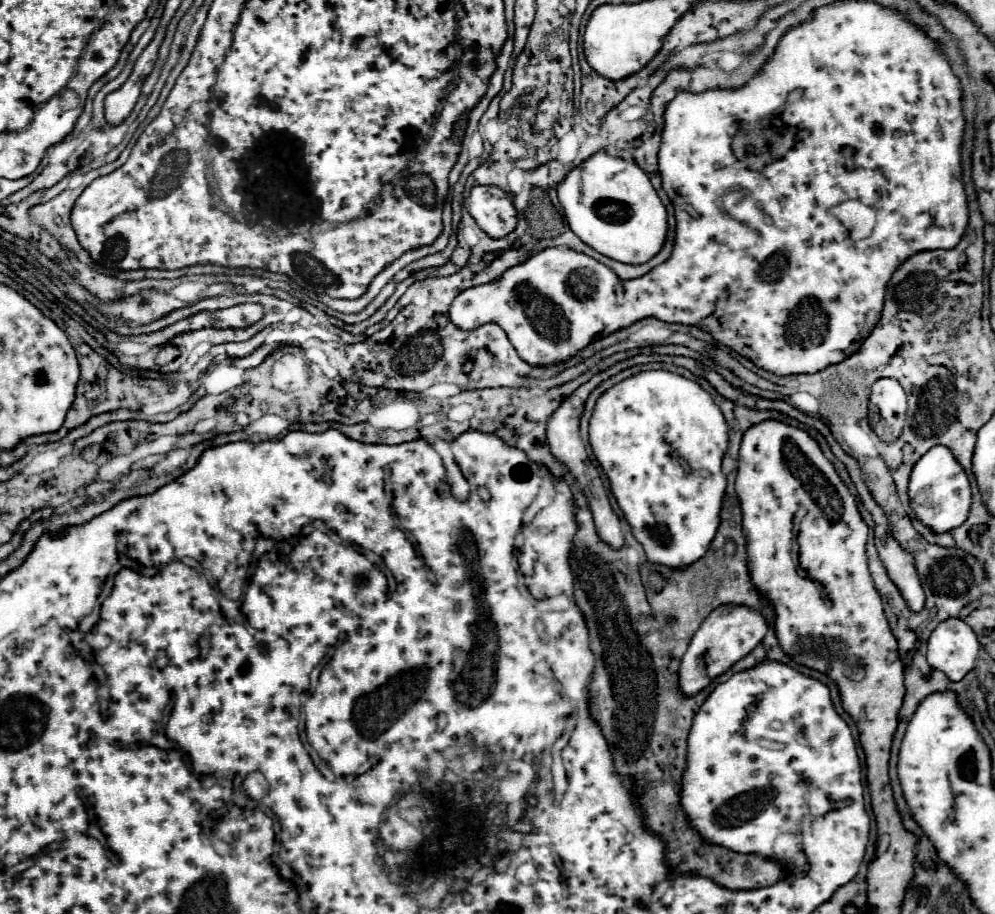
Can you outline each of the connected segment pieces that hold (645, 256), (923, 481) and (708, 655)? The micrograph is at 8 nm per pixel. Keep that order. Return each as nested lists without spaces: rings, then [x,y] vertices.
[[[598,152],[576,166],[558,186],[558,200],[564,208],[570,230],[596,252],[624,264],[644,264],[664,246],[668,216],[650,178],[622,158]]]
[[[946,446],[930,448],[916,462],[908,484],[908,496],[910,496],[910,506],[916,512],[916,518],[936,534],[944,534],[948,530],[962,526],[968,518],[972,502],[968,476]]]
[[[720,606],[716,608],[698,628],[698,632],[692,636],[692,642],[682,658],[680,670],[678,670],[678,686],[680,692],[690,698],[692,694],[702,692],[714,678],[730,670],[740,658],[750,654],[764,638],[766,634],[766,622],[764,618],[746,608],[746,606]]]

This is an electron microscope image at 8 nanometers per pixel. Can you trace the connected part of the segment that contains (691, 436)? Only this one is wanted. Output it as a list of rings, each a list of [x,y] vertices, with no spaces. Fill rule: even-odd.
[[[648,370],[648,372],[640,372],[616,386],[612,386],[606,394],[602,394],[596,402],[594,414],[590,418],[590,446],[594,450],[596,460],[600,462],[606,478],[610,480],[610,490],[620,506],[620,510],[624,512],[634,538],[644,546],[646,558],[652,564],[662,564],[666,568],[672,570],[684,570],[684,566],[690,566],[692,562],[700,560],[708,546],[712,544],[712,538],[716,536],[716,530],[720,526],[720,506],[724,500],[724,492],[726,492],[726,476],[722,474],[720,466],[722,466],[722,456],[726,454],[728,448],[728,426],[726,420],[720,412],[720,408],[714,404],[714,400],[710,398],[710,394],[706,390],[702,390],[694,380],[686,380],[678,374],[672,374],[668,370]]]

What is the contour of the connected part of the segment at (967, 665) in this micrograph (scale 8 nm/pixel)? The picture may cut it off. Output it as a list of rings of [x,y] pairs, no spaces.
[[[950,618],[940,622],[927,641],[926,658],[932,668],[944,672],[952,682],[960,682],[976,662],[978,638],[968,624]]]

